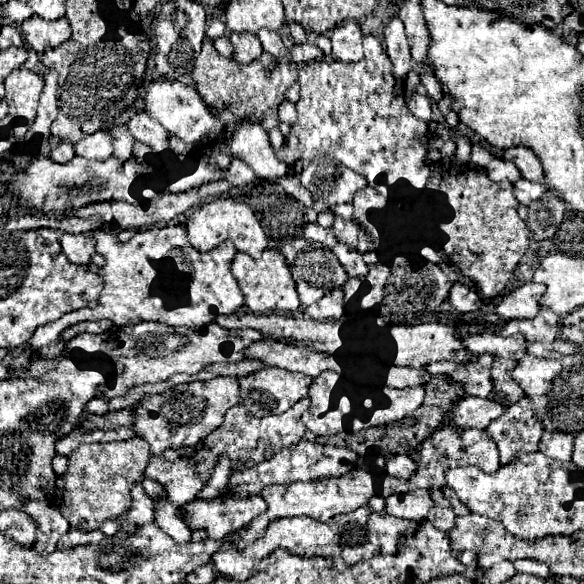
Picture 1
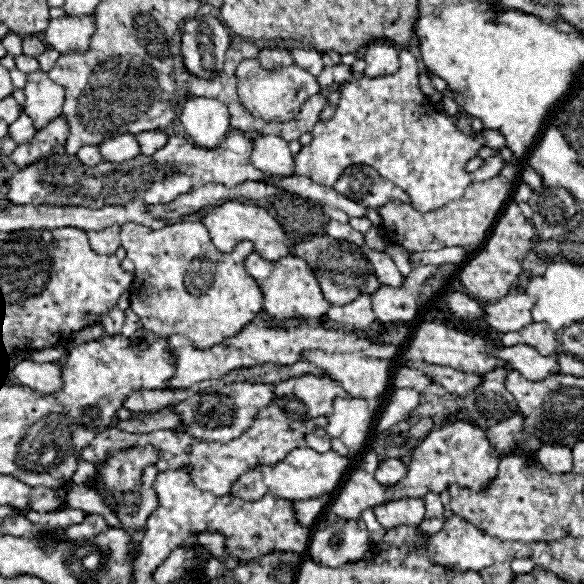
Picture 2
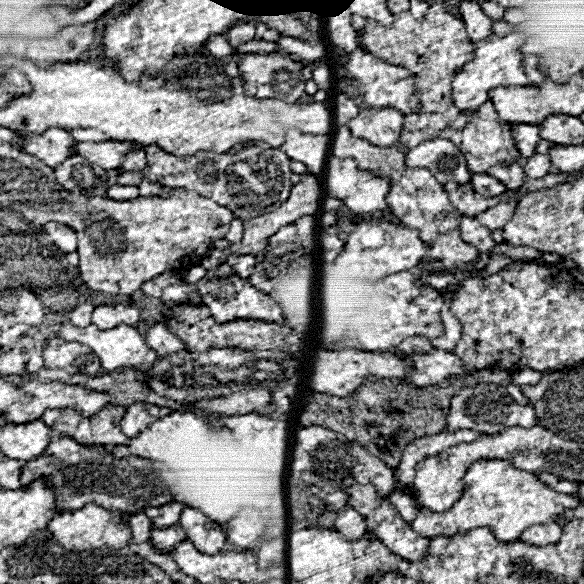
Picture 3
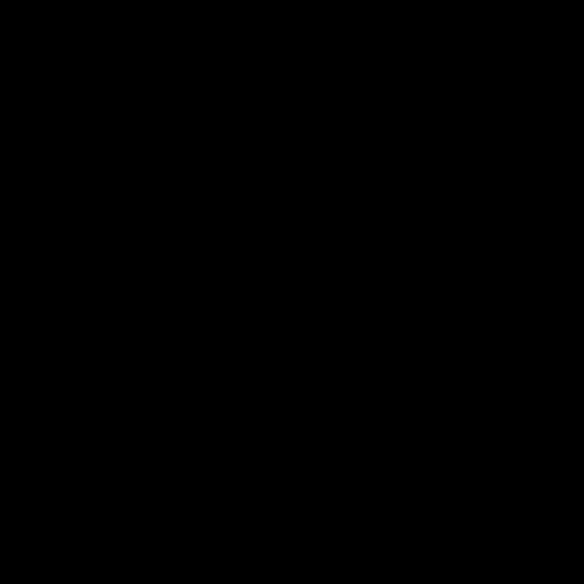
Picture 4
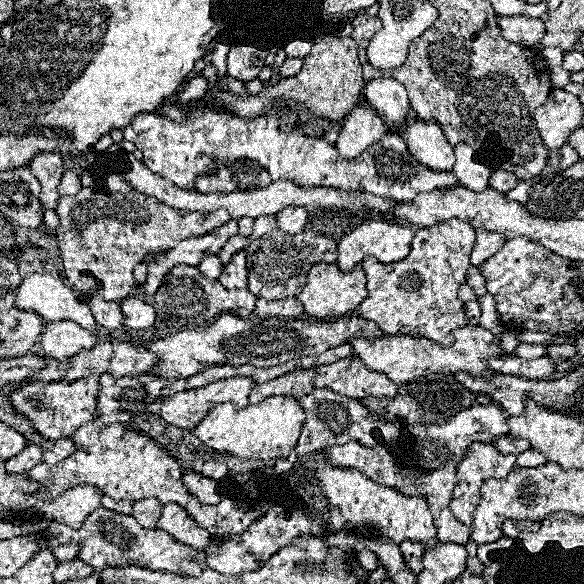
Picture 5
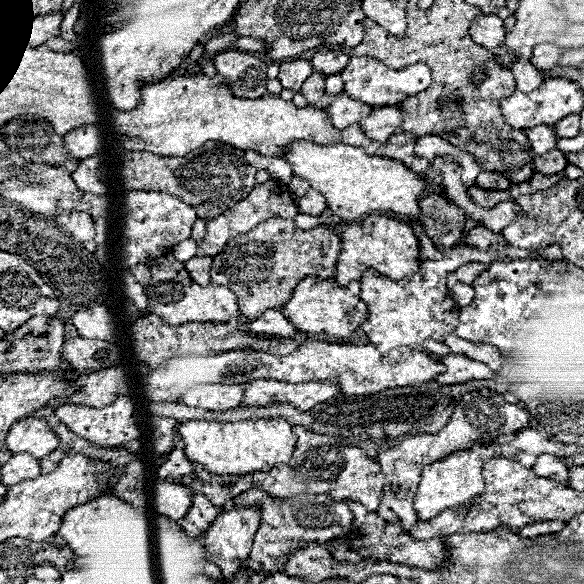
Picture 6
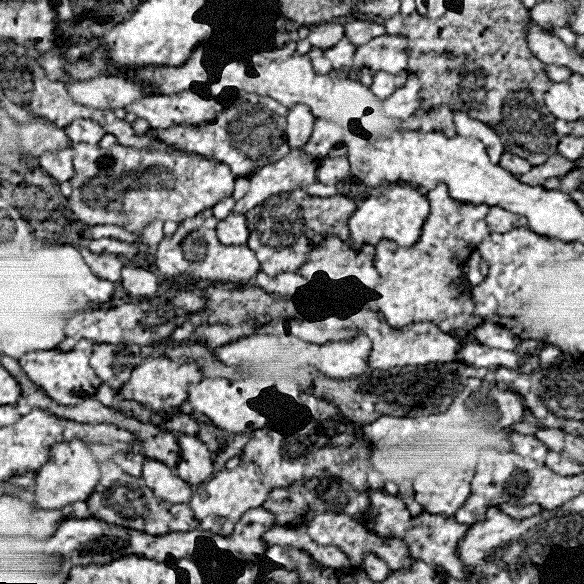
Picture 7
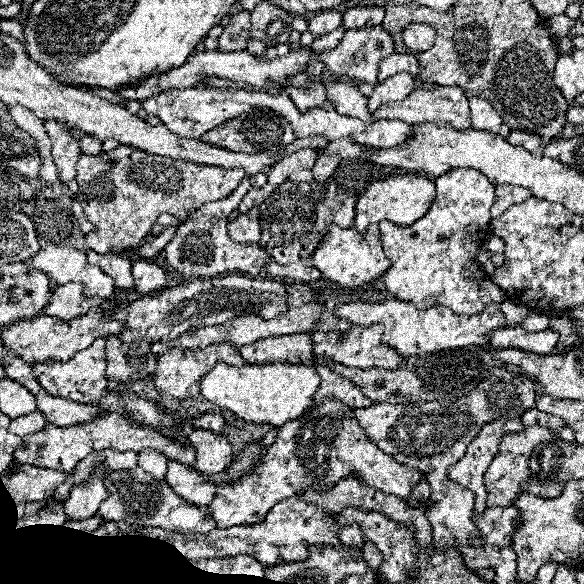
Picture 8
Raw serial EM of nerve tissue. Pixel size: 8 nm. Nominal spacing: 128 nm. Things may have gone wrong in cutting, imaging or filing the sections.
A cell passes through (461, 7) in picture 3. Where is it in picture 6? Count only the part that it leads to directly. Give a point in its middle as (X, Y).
(488, 30)

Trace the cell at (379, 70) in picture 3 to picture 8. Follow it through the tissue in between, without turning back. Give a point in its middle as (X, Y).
(358, 57)

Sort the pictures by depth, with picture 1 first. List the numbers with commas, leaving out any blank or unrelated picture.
1, 2, 5, 8, 7, 6, 3

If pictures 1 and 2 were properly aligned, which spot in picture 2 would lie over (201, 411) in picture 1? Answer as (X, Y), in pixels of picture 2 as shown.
(222, 413)

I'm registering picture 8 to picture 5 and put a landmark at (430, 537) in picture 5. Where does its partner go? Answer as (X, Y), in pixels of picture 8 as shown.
(436, 500)

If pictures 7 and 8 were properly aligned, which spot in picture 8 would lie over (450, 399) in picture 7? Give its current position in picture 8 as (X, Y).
(471, 382)

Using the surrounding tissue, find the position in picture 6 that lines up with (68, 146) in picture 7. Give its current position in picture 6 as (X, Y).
(86, 196)

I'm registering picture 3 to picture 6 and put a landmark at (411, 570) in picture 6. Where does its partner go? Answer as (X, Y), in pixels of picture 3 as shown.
(418, 568)

